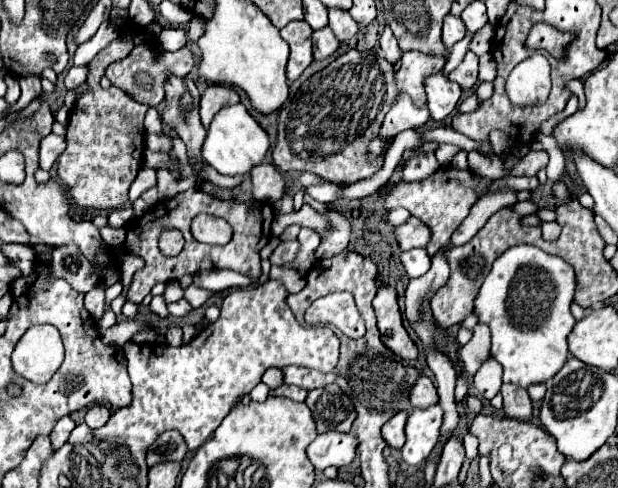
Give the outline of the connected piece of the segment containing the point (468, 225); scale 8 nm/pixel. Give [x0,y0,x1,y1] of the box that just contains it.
[451,189,517,245]

